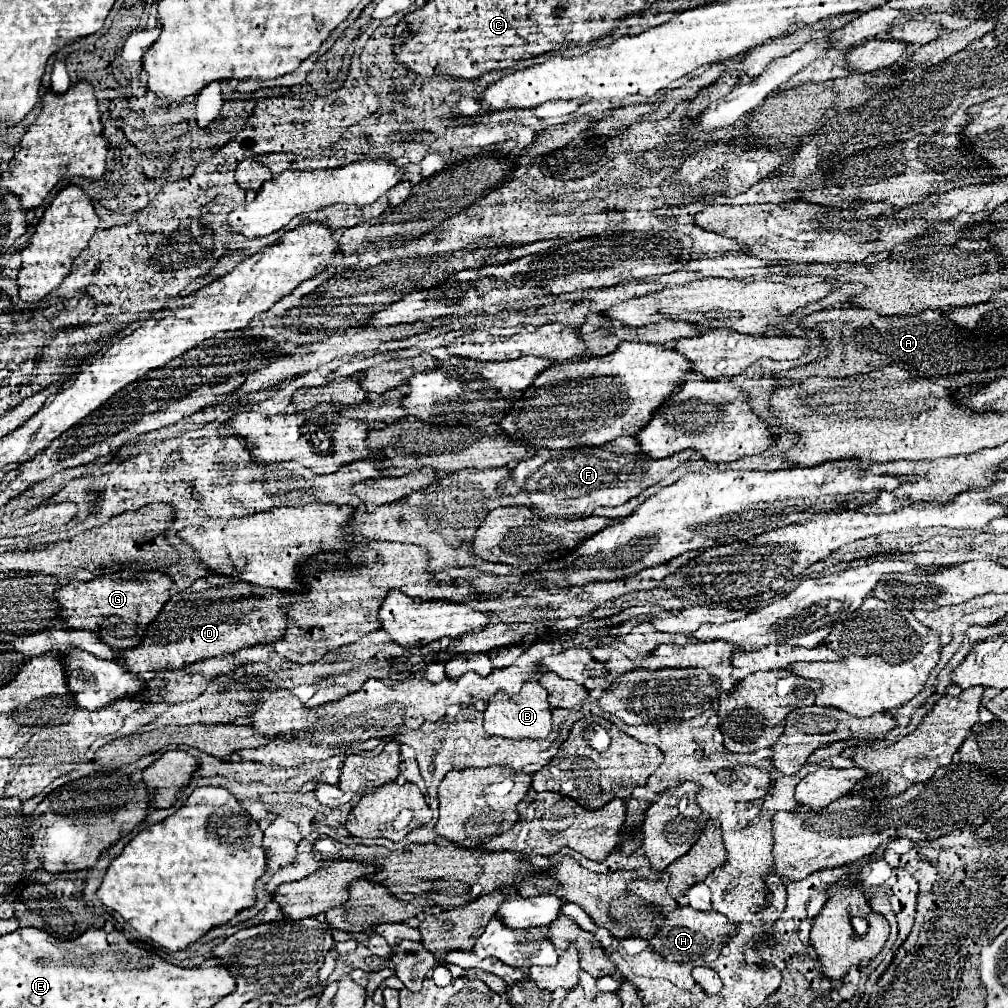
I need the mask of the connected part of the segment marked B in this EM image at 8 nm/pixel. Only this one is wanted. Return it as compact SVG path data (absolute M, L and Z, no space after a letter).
M531 680L525 682L521 688L519 696L507 698L501 692L493 696L493 700L487 704L485 710L485 730L491 736L501 736L501 738L513 738L513 740L525 740L525 738L547 738L551 734L551 708L547 702L547 692L545 688Z

